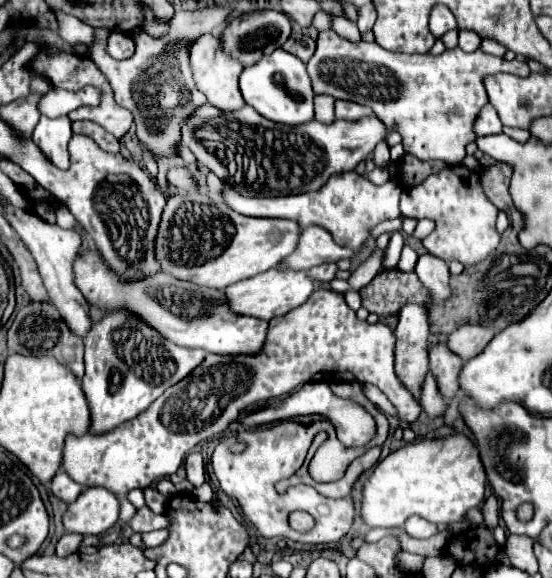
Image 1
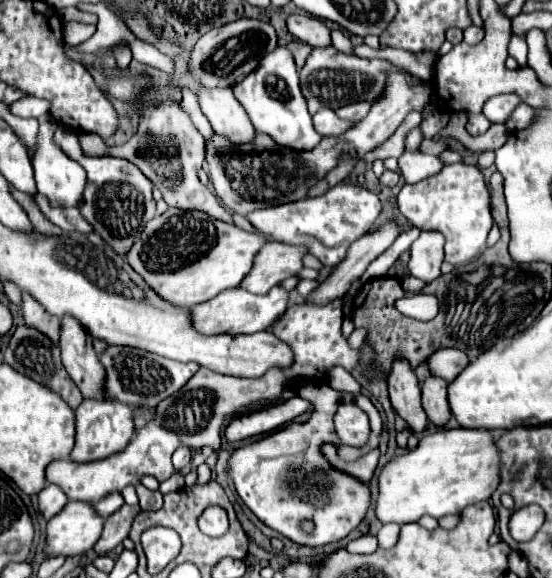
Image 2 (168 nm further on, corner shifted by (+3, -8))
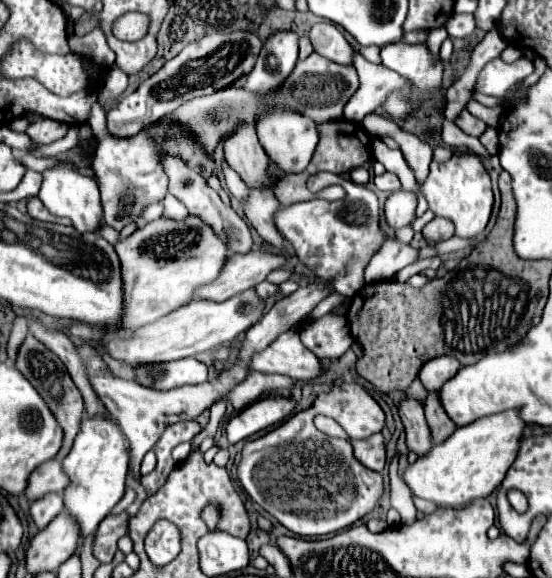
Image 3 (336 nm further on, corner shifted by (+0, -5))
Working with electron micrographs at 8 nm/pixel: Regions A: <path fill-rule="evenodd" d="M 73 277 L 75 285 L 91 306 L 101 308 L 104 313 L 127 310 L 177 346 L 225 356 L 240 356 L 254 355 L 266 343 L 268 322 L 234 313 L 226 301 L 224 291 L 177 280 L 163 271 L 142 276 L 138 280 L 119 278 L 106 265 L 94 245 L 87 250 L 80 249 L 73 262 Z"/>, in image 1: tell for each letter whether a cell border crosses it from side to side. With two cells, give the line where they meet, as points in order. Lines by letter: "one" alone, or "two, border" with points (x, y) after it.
A: one

